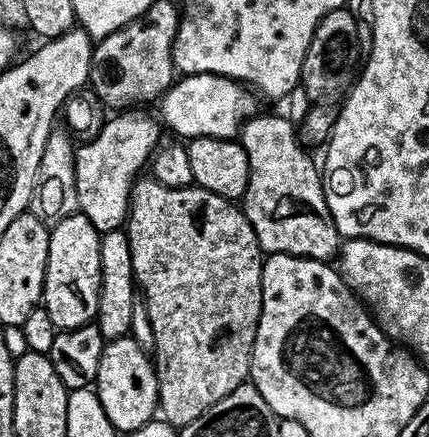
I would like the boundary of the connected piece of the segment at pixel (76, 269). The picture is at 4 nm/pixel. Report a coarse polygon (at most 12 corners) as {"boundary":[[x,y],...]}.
{"boundary":[[50,226],[41,305],[58,330],[98,317],[100,232]]}

